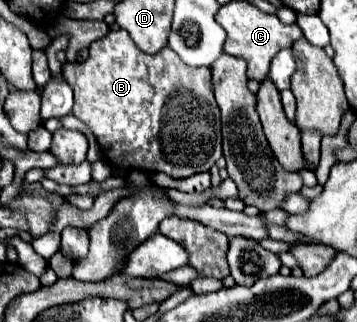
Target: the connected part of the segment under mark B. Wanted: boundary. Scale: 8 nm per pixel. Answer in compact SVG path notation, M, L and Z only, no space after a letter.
M116 30L110 32L106 38L102 38L100 42L94 42L90 46L90 56L84 62L66 62L64 64L64 80L70 84L70 88L74 90L74 110L72 114L82 120L92 134L98 140L98 146L102 150L102 160L112 166L112 168L122 168L122 170L144 170L144 172L164 172L172 178L188 178L200 172L208 172L216 160L222 156L222 138L220 138L220 110L218 104L214 100L214 92L212 92L212 80L210 80L210 68L190 68L184 66L184 62L180 62L180 58L176 58L176 54L172 54L172 50L162 48L158 54L146 54L142 52L130 38L130 34L126 30Z

